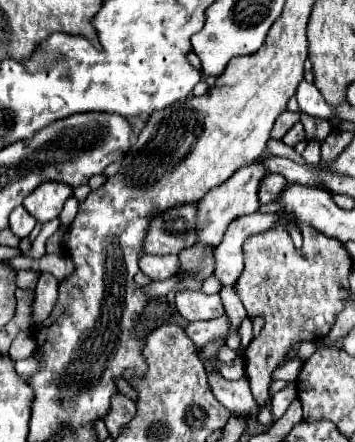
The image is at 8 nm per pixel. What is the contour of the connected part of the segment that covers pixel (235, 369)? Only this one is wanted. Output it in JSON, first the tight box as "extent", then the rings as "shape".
{"extent":[214,357,244,379],"shape":[[[236,357],[230,365],[228,363],[220,363],[220,361],[214,361],[216,363],[216,369],[222,373],[224,379],[240,379],[244,377],[244,361],[242,357]]]}

